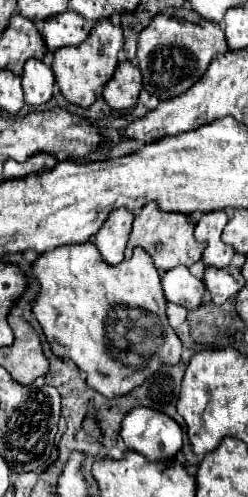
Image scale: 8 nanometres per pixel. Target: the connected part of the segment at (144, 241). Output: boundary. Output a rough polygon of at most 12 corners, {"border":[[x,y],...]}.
{"border":[[153,202],[133,212],[125,250],[141,246],[161,272],[201,260],[185,214]]}

